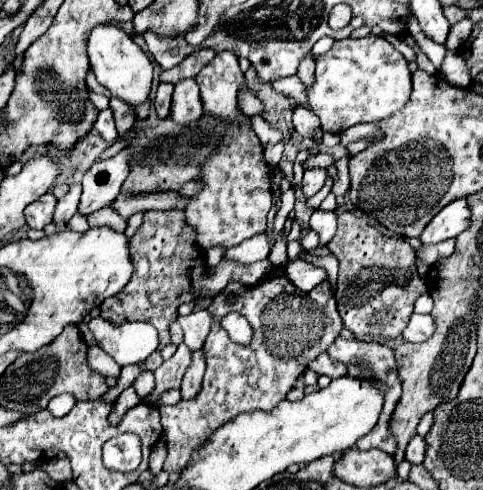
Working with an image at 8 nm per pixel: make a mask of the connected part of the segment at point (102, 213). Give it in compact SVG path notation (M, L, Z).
M100 208L98 212L92 212L90 216L88 216L88 224L94 228L94 226L110 226L110 228L114 228L116 232L124 232L126 230L126 226L128 226L128 222L116 212L116 210L112 210L112 208Z

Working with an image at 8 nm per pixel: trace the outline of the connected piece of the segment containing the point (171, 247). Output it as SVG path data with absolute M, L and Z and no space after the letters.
M150 210L150 212L146 212L142 226L130 238L130 258L134 262L134 274L130 278L130 284L126 284L126 288L122 288L122 292L118 292L118 296L110 296L110 300L102 302L100 316L112 320L114 324L124 324L124 322L134 322L134 320L150 322L152 326L156 326L156 330L160 334L160 344L168 344L170 342L170 324L176 322L180 304L194 302L200 296L214 298L232 280L240 280L242 284L248 284L248 286L256 284L262 278L266 278L266 274L272 268L272 264L268 260L254 262L254 264L238 264L234 260L226 260L224 258L214 270L210 270L206 266L202 250L196 244L194 230L190 228L190 224L186 226L186 216L184 216L182 210L166 210L166 212Z

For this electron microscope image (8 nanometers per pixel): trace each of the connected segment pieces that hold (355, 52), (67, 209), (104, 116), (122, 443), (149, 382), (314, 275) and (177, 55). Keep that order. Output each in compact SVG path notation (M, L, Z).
M364 36L364 38L346 38L334 42L334 46L316 58L316 74L314 74L314 84L306 86L306 96L308 96L308 106L310 110L320 118L324 132L340 134L346 128L362 122L380 122L386 116L392 116L394 112L402 110L406 100L410 100L410 90L412 90L412 74L408 70L406 58L382 36Z
M76 184L76 186L70 186L70 192L58 200L56 204L56 212L54 212L54 222L58 226L66 224L78 210L78 200L80 200L80 192L82 192L82 186Z
M110 108L98 112L98 118L96 118L96 122L94 122L94 130L98 130L98 134L100 134L106 142L110 142L110 144L118 138L118 132L116 132L114 118L112 118L112 110L110 110Z
M120 434L104 444L104 464L110 470L136 470L140 466L140 440L134 434Z
M144 370L138 374L138 378L132 384L136 388L138 396L148 396L154 390L154 374L150 370Z
M290 260L286 264L288 270L288 278L292 280L294 286L298 286L300 290L312 290L314 286L318 286L320 282L326 280L326 272L324 268L316 268L314 264L306 262L306 260Z
M146 32L144 40L148 44L148 50L152 52L154 60L164 68L174 68L182 58L192 54L192 46L184 38L174 40L160 40L154 32Z

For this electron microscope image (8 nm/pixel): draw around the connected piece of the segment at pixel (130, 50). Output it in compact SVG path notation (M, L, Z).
M110 24L96 26L88 36L88 56L90 56L90 68L94 70L98 82L104 88L108 88L110 96L126 100L134 108L148 100L152 84L152 64L148 56L142 52L142 48L134 44L132 38L120 26L110 26Z

